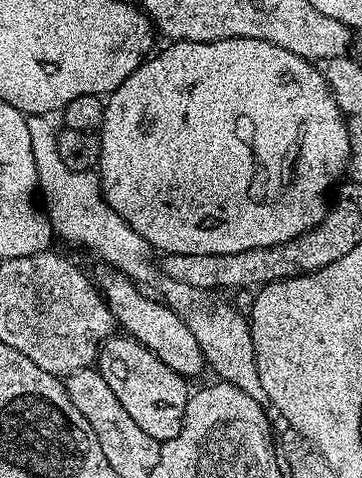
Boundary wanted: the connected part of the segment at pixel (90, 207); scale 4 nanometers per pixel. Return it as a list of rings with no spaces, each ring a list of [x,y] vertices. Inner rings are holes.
[[[47,115],[28,116],[28,125],[30,126],[30,146],[34,149],[34,166],[38,170],[39,195],[42,197],[42,208],[46,213],[48,221],[52,224],[52,231],[57,237],[60,236],[68,244],[81,244],[84,248],[89,248],[92,252],[97,252],[102,259],[108,263],[115,271],[122,272],[129,276],[137,285],[157,284],[160,287],[159,295],[162,297],[163,303],[172,308],[186,322],[186,326],[194,334],[194,338],[198,342],[198,346],[204,355],[205,365],[209,369],[213,368],[217,372],[219,379],[225,384],[233,384],[238,386],[240,390],[250,394],[250,398],[254,398],[259,404],[268,404],[268,395],[266,390],[262,390],[262,378],[258,378],[258,370],[256,369],[256,355],[254,354],[254,338],[252,337],[252,326],[247,315],[244,316],[236,308],[231,308],[228,304],[223,304],[220,300],[215,300],[213,293],[206,288],[195,288],[194,286],[186,286],[186,282],[174,282],[169,276],[161,273],[157,261],[152,261],[154,257],[154,249],[146,243],[142,238],[142,234],[127,224],[126,221],[108,205],[104,197],[104,191],[100,189],[100,178],[95,171],[79,172],[78,170],[70,170],[70,166],[66,166],[66,162],[62,162],[62,158],[58,158],[58,146],[56,145],[57,125],[52,125]]]

